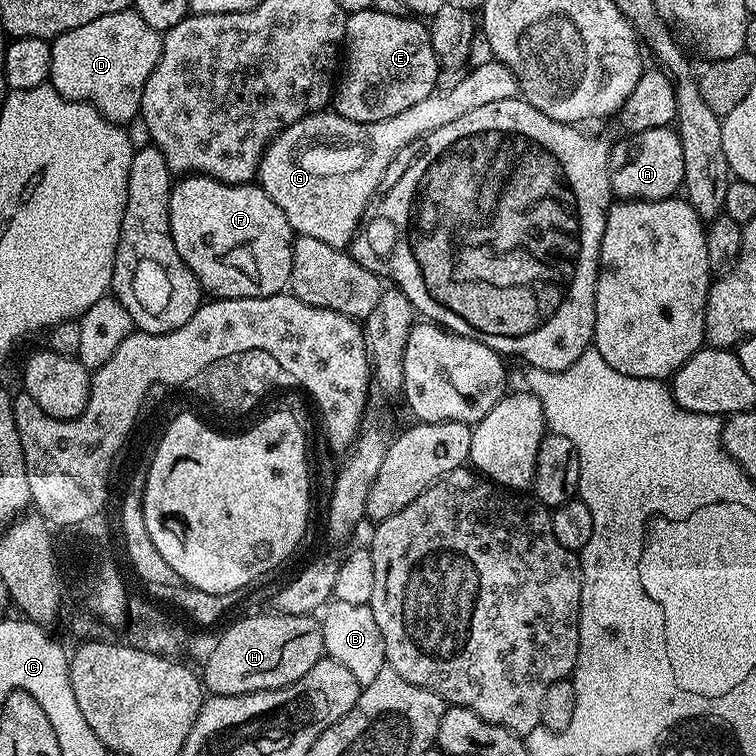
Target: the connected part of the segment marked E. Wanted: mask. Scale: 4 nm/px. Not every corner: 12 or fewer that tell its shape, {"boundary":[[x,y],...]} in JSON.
{"boundary":[[373,7],[344,21],[334,111],[382,122],[436,87],[431,34]]}

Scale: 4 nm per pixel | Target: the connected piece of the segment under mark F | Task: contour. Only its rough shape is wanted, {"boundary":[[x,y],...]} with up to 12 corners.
{"boundary":[[177,179],[170,234],[209,297],[281,295],[294,233],[259,183]]}

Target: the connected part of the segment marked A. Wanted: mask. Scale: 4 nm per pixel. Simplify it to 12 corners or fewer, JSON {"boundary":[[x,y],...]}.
{"boundary":[[675,127],[647,128],[611,149],[621,200],[670,200],[683,189]]}

